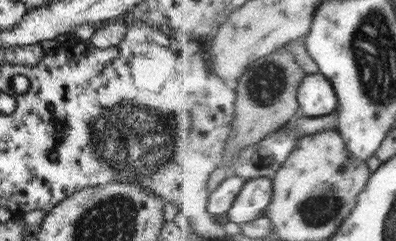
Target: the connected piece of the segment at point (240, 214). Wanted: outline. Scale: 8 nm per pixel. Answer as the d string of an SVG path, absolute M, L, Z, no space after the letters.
M256 177L248 180L237 194L233 207L226 213L228 219L242 224L265 216L273 194L273 178Z

